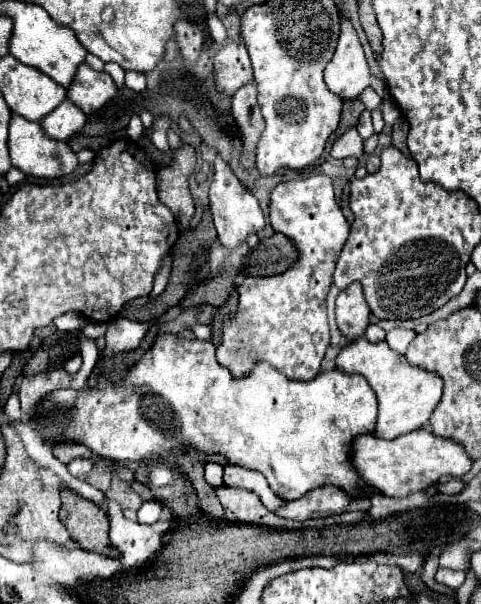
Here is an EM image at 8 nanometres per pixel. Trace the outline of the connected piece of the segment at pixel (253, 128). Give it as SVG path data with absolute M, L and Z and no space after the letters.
M253 80L241 86L233 94L233 108L231 108L243 136L243 168L251 168L255 164L255 148L261 138L261 132L265 130L265 120L261 116L261 108L257 104L257 88L253 86Z

